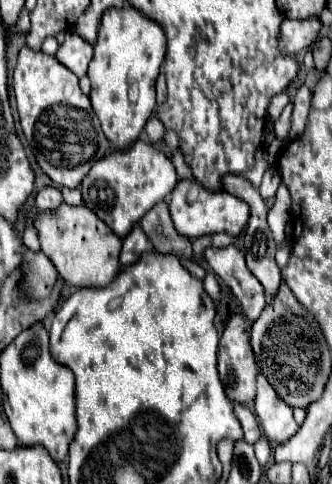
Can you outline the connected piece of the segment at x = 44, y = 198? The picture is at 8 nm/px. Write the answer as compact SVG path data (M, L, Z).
M50 185L42 187L38 191L38 195L36 195L36 207L38 207L38 211L52 211L60 203L62 203L62 193L56 187L50 187Z

